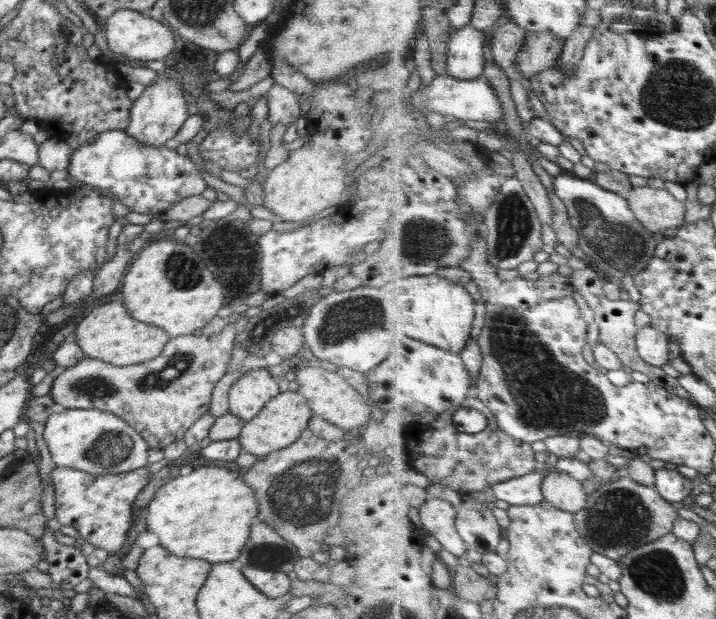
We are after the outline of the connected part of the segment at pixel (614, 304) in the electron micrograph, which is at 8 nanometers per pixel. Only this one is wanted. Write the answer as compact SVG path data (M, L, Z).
M590 266L586 270L574 269L571 280L575 290L585 298L587 304L594 310L595 322L600 328L600 340L610 348L613 348L626 366L646 374L652 381L662 387L666 387L670 392L695 402L692 393L680 382L678 377L674 378L674 376L666 374L664 368L646 362L646 359L639 355L637 336L641 329L638 327L636 320L638 311L641 310L640 302L634 302L627 297L620 300L612 300L604 290L605 279L600 278L600 273L595 272Z

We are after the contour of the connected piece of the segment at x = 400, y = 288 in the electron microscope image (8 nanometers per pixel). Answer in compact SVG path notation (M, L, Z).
M436 273L390 281L380 288L379 294L384 308L389 310L387 328L391 333L405 333L456 354L466 350L474 330L476 303L464 284Z

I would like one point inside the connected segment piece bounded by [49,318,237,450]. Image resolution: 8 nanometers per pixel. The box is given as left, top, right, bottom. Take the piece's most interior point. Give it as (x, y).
(161, 398)

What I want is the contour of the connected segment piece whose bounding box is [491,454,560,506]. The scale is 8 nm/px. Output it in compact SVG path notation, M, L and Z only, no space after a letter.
M551 454L547 462L533 473L494 485L491 492L498 499L509 503L510 506L541 504L546 501L543 491L546 474L559 460L560 457L557 454Z

